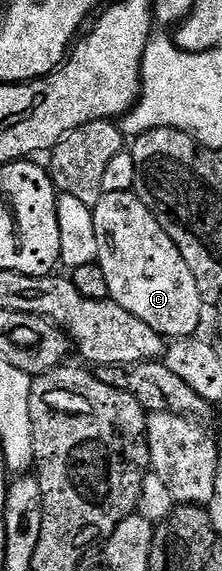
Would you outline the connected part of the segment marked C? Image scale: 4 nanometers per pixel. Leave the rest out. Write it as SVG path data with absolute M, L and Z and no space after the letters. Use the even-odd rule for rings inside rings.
M132 190L126 192L104 193L96 206L91 207L94 232L97 234L98 263L106 276L109 285L108 298L117 302L126 312L138 316L142 324L150 324L154 332L164 335L165 339L190 338L197 333L200 317L204 314L206 303L200 297L200 289L194 280L194 272L182 260L182 252L170 240L170 236L162 228L162 224L142 204L142 200Z

